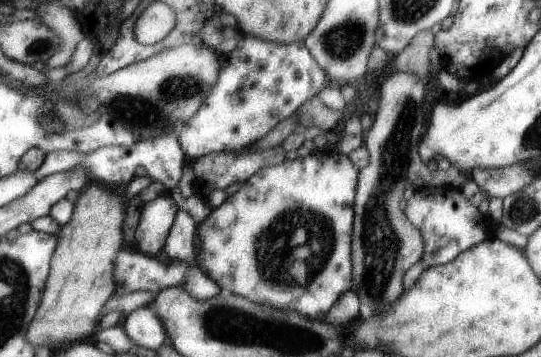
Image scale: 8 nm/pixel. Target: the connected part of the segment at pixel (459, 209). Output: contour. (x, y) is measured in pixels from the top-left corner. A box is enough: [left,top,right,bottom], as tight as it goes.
[403,185,486,290]

